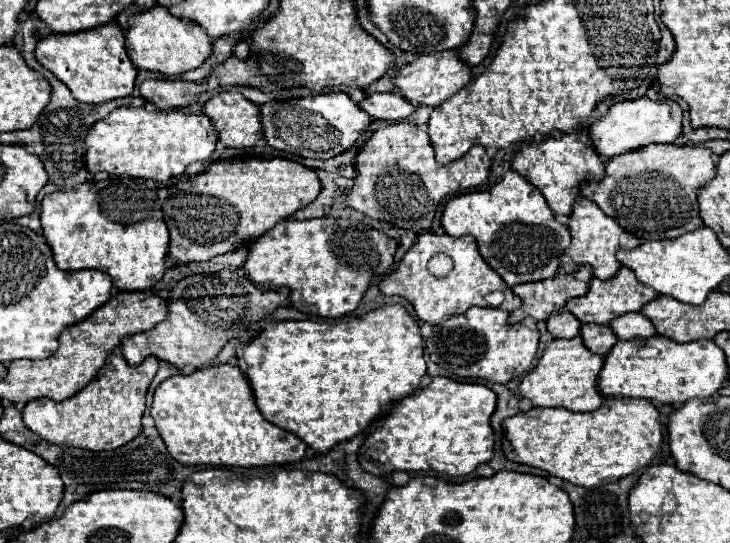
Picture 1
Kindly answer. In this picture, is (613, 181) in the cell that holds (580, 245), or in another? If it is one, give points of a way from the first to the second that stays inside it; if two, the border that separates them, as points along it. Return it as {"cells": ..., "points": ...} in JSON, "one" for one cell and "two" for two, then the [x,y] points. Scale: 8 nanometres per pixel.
{"cells":"two","points":[[580,194],[583,194],[587,199],[593,200],[607,217],[614,219],[621,229],[638,237],[640,242]]}

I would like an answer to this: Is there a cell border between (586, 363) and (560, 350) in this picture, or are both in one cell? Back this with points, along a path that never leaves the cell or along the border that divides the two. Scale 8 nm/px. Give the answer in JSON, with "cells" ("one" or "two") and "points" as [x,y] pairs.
{"cells":"one","points":[[571,361]]}

